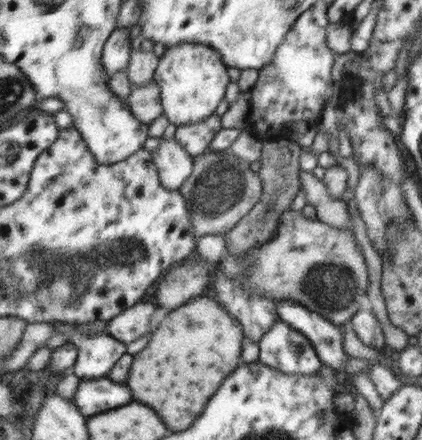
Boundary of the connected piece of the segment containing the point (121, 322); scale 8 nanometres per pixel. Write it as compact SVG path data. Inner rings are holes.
M139 302L109 322L107 332L123 343L133 343L147 335L147 331L153 331L151 317L157 313L157 308L158 305Z

